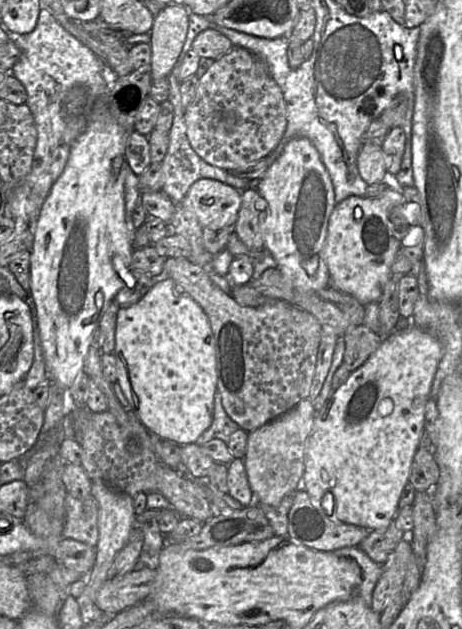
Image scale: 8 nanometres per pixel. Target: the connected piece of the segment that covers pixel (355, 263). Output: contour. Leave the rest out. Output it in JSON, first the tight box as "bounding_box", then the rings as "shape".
{"bounding_box":[324,188,405,306],"shape":[[[387,188],[382,195],[373,199],[349,196],[335,205],[329,217],[324,256],[331,283],[364,306],[379,302],[391,278],[391,268],[405,227],[396,227],[390,215],[404,203],[403,193]]]}

